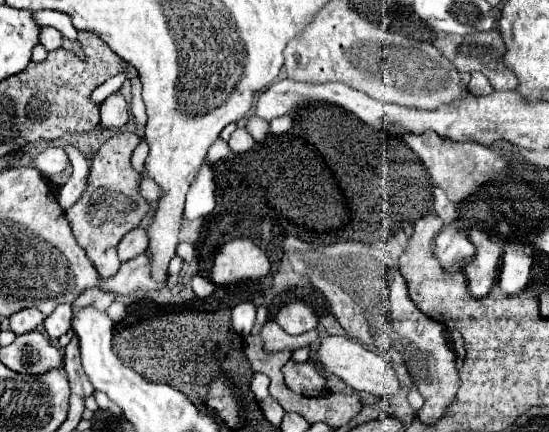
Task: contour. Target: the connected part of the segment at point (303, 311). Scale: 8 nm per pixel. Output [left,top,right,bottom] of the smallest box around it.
[275,301,317,335]

